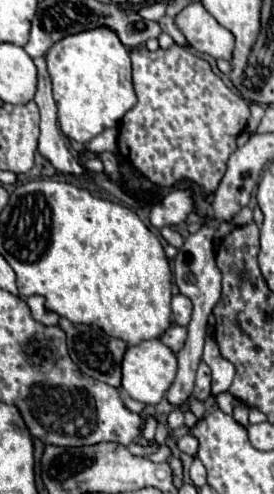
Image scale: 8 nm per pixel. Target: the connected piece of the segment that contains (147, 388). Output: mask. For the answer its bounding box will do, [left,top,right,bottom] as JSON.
[122,339,176,405]

